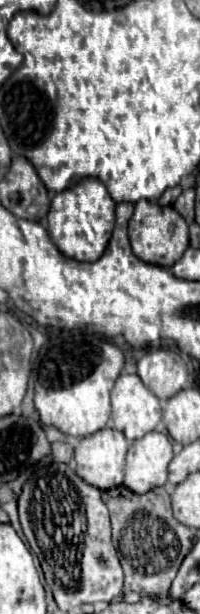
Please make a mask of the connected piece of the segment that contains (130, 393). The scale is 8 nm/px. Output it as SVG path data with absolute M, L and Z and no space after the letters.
M121 374L111 390L111 406L113 406L113 424L117 430L121 430L125 434L127 444L131 446L137 438L145 436L147 432L161 432L167 436L167 440L171 442L173 448L173 456L180 452L180 448L176 447L179 443L173 443L166 430L165 422L162 424L161 420L161 404L157 400L157 396L153 396L153 392L149 392L145 388L145 384L141 384L141 378L137 374Z

